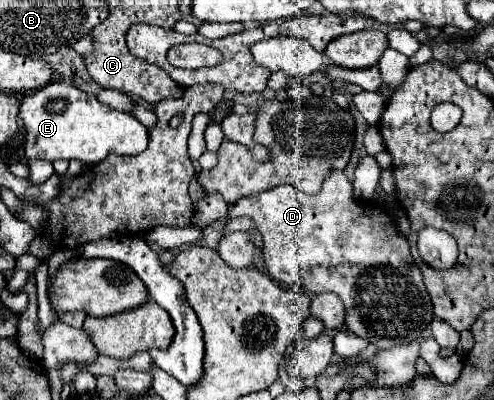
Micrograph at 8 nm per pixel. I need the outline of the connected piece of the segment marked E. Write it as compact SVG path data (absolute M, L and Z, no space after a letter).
M53 82L23 98L19 118L27 130L25 156L31 160L81 160L91 166L109 154L137 156L147 148L149 130L127 112L109 108L97 96L79 90L73 84Z

